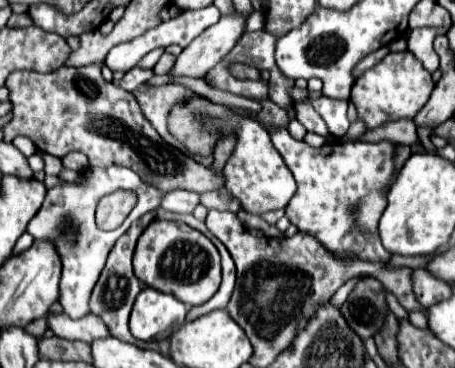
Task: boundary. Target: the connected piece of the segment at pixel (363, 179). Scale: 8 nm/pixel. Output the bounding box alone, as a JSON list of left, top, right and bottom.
[269,128,397,262]

